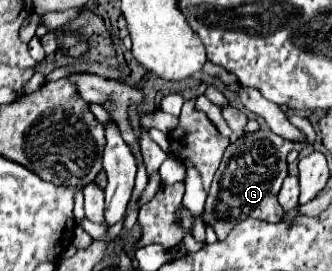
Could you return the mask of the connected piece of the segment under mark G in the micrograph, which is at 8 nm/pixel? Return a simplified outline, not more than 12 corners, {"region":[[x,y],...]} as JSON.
{"region":[[271,129],[239,137],[213,177],[203,223],[219,241],[247,217],[283,221],[285,157]]}

